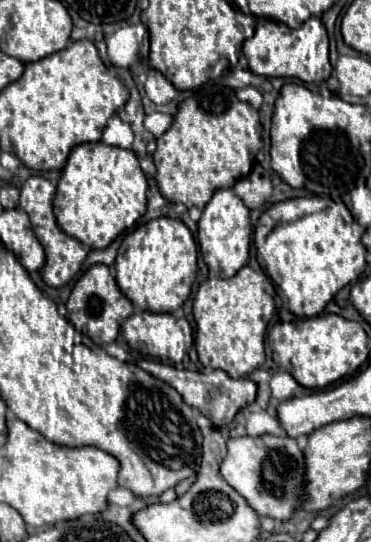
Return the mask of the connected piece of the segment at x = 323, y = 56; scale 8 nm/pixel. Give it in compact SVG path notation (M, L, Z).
M260 17L256 21L256 33L252 39L246 39L242 47L248 67L256 75L264 77L298 77L306 83L326 81L330 77L330 59L328 59L328 35L320 19L310 17L302 27L290 29L284 23Z

